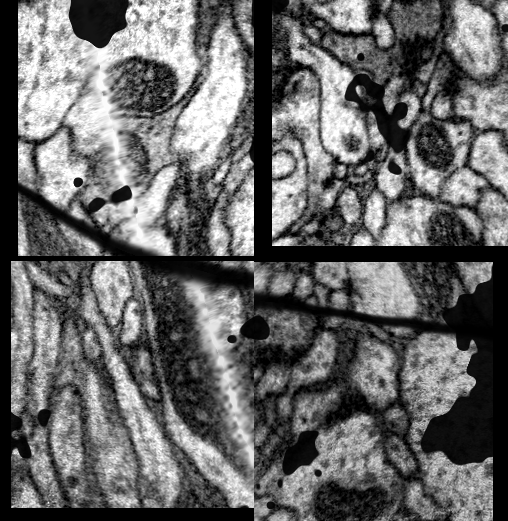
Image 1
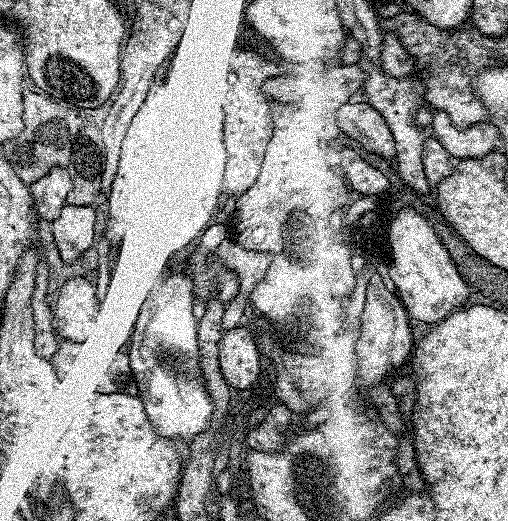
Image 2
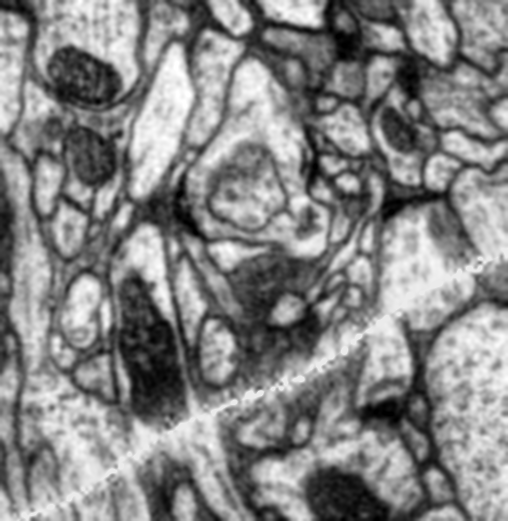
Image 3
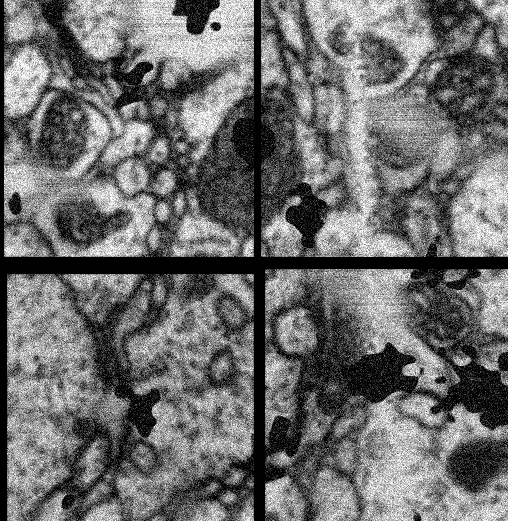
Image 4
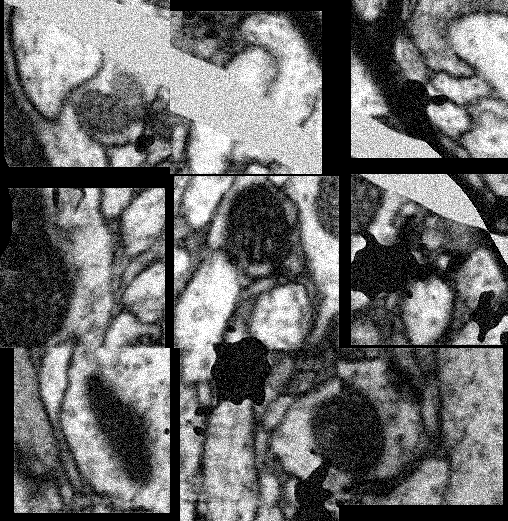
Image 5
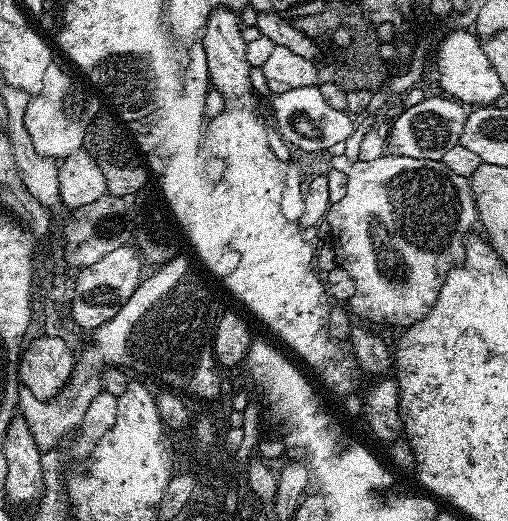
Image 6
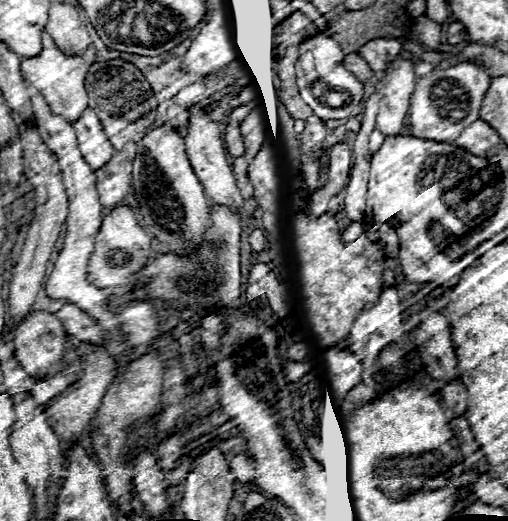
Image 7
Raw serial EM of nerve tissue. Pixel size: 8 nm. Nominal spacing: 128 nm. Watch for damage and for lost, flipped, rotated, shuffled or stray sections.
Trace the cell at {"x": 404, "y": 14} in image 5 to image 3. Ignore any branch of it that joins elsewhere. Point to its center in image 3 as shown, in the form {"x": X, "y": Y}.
{"x": 382, "y": 69}

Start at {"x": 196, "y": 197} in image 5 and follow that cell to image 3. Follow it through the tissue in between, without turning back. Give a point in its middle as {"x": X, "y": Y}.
{"x": 158, "y": 129}

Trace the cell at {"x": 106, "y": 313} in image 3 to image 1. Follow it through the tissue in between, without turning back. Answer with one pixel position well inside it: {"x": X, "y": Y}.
{"x": 131, "y": 322}

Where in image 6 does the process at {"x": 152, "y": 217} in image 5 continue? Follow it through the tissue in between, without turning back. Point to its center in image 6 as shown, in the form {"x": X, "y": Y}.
{"x": 82, "y": 185}

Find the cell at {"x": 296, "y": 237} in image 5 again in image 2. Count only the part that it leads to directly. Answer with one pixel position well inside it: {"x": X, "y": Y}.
{"x": 212, "y": 282}

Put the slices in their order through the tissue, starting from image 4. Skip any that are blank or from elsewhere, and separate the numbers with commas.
4, 6, 7, 1, 3, 2, 5

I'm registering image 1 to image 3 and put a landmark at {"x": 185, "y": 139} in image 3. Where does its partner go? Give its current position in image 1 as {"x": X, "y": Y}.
{"x": 226, "y": 155}

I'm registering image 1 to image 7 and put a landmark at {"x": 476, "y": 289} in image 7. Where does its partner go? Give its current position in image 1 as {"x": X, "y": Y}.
{"x": 431, "y": 344}

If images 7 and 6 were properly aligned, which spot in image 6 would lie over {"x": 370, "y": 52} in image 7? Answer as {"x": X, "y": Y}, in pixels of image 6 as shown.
{"x": 349, "y": 90}

